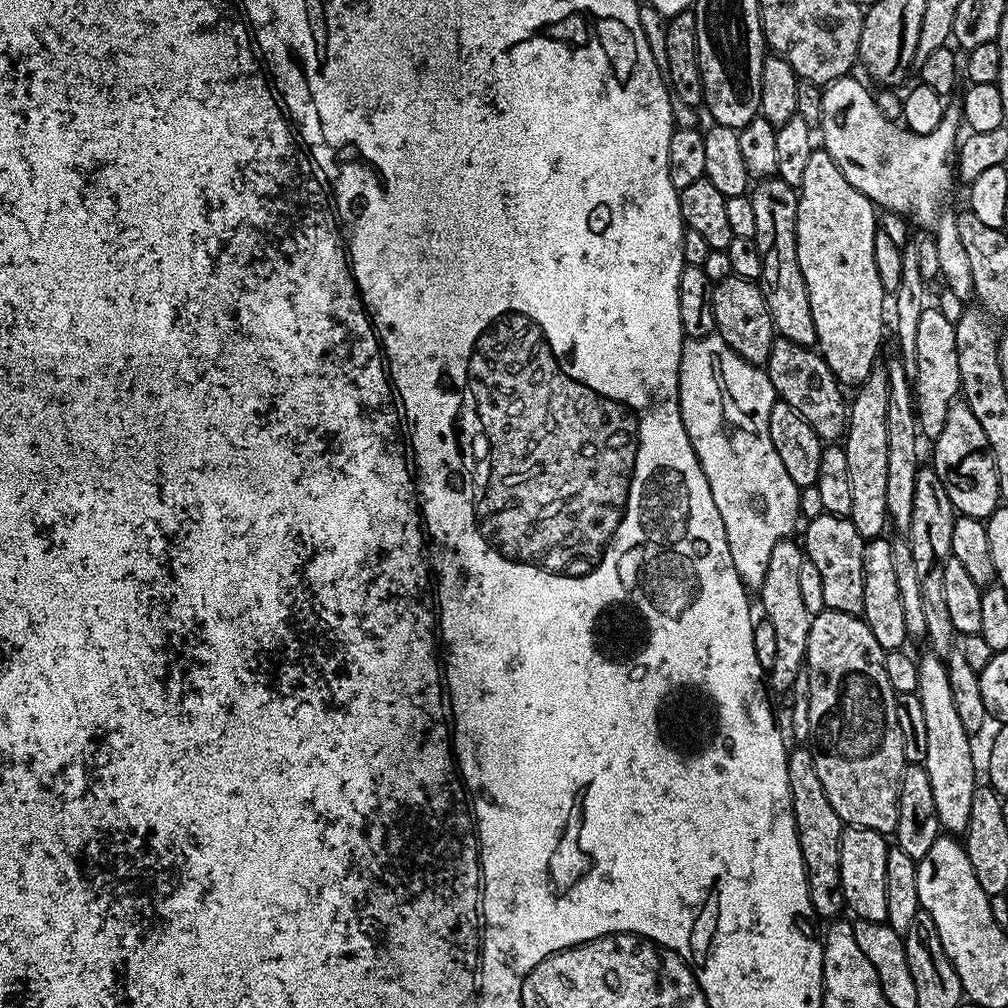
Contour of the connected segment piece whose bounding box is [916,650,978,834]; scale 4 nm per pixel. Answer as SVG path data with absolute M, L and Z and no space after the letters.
M925 651L918 660L918 686L916 692L922 702L922 714L926 717L926 762L925 770L930 774L930 790L934 790L934 810L940 819L941 829L948 834L962 834L970 822L970 802L978 787L976 781L976 760L972 757L970 734L962 726L962 718L958 718L954 707L954 697L950 691L948 665L932 651Z

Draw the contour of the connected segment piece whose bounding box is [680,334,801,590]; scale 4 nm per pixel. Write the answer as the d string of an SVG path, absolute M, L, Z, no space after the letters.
M719 334L703 336L697 340L688 340L682 350L680 359L680 413L686 426L686 434L694 446L694 454L706 474L706 482L710 482L710 494L714 494L714 506L718 506L718 514L722 514L722 526L726 526L726 542L730 542L730 558L734 558L734 566L740 575L740 581L749 590L758 590L762 586L762 578L766 574L766 562L770 562L770 553L780 540L787 540L796 528L796 518L801 515L799 508L800 491L794 478L786 474L786 466L782 466L782 458L778 458L778 450L774 450L774 442L770 442L770 410L776 405L778 397L770 382L767 371L763 367L746 362Z

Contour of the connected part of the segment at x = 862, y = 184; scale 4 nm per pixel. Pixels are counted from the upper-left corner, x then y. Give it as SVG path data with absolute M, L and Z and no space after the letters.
M849 74L833 84L823 85L818 119L818 136L824 139L823 151L834 158L846 182L850 182L850 186L857 188L873 205L898 212L913 221L916 219L924 230L936 224L934 235L940 263L939 279L943 287L954 290L958 298L967 301L973 295L970 258L966 258L962 238L958 238L955 215L950 211L940 216L944 191L954 180L953 156L958 146L956 127L961 127L961 113L957 109L955 112L952 106L945 107L944 117L938 126L934 126L930 134L916 136L895 119L889 118L876 104L875 95L871 91L868 93L867 86L854 77Z

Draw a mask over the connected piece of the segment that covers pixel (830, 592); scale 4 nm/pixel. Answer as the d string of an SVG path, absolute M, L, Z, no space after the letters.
M823 511L820 516L809 519L804 525L802 547L807 560L814 562L822 577L822 602L825 608L842 614L860 616L864 611L864 545L866 543L854 530L854 522L847 516L835 516Z

